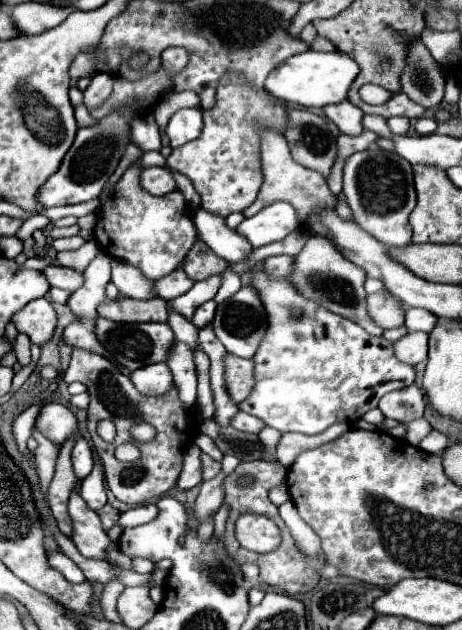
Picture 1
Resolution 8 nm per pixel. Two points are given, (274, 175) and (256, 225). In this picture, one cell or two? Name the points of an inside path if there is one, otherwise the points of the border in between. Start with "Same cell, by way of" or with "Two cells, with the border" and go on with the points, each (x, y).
Two cells, with the border (245, 218), (255, 216), (257, 212), (263, 210), (265, 206), (269, 206), (269, 204), (285, 201), (293, 206), (303, 227)

